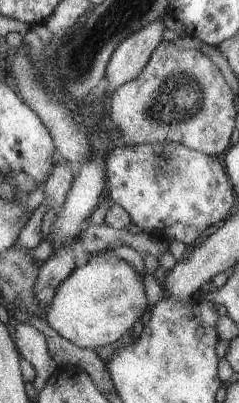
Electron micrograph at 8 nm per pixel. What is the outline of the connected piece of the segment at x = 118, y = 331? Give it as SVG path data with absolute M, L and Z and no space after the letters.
M112 250L92 254L85 265L74 267L73 272L57 285L45 320L59 336L84 349L115 342L131 330L147 306L142 277L125 260L115 257Z

